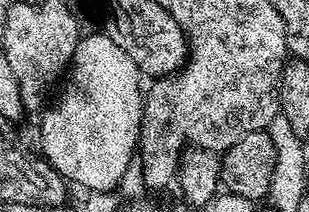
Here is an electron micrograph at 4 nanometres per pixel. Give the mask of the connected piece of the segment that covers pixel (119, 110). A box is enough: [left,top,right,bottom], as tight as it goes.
[39,34,145,191]

